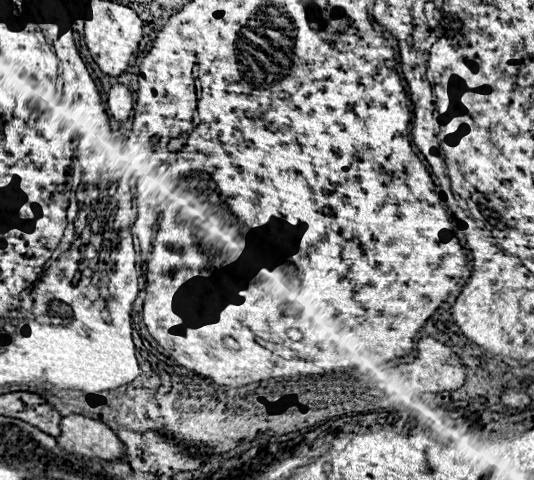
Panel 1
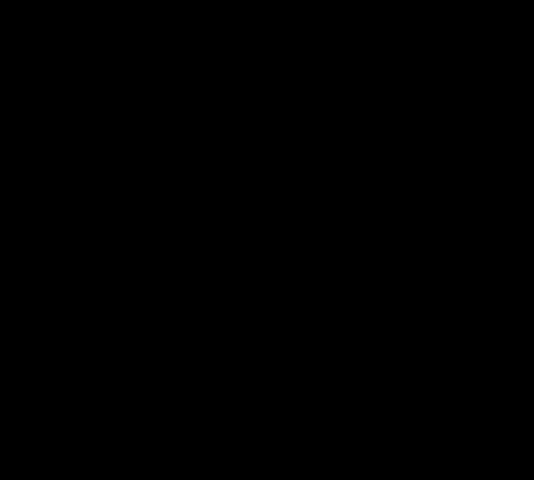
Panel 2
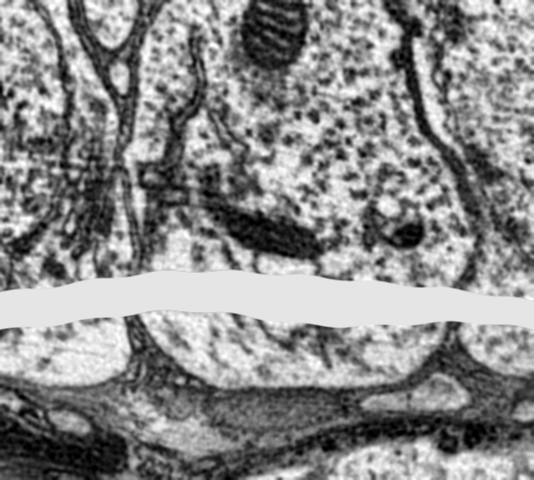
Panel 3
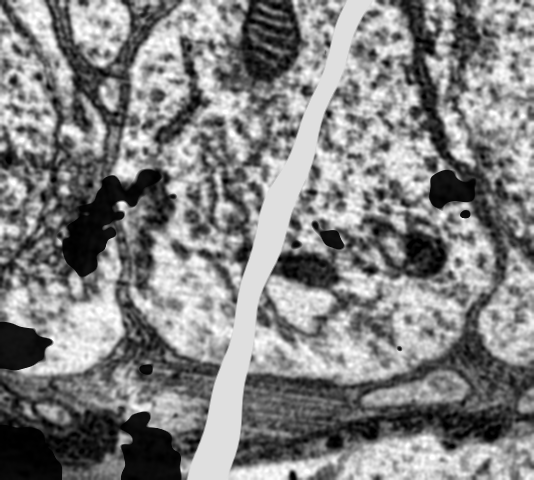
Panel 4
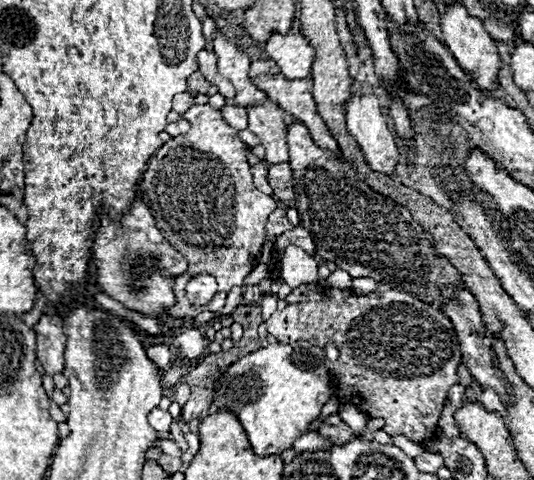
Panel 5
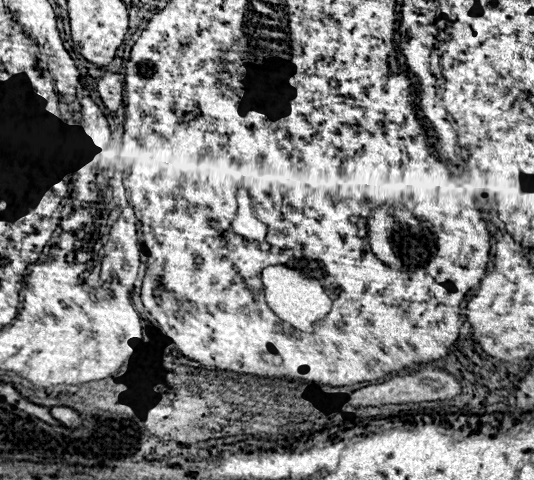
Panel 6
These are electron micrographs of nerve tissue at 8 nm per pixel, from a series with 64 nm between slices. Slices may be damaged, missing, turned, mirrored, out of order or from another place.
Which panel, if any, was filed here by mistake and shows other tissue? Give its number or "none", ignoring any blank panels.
5

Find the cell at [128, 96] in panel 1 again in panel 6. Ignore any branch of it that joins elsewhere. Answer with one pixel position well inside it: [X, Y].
[110, 87]

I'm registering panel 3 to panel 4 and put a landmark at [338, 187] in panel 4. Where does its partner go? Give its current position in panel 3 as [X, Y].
[328, 167]

